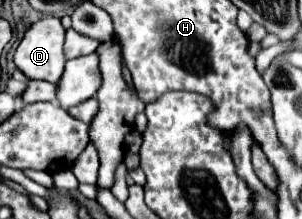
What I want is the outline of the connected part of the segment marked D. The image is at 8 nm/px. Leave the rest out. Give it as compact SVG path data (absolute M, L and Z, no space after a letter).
M41 18L27 30L17 47L16 67L29 79L59 82L65 66L63 36L59 18Z

